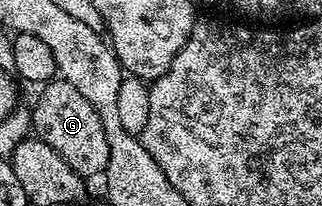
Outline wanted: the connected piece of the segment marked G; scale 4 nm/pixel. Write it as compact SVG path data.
M55 78L51 82L45 83L41 90L43 92L39 96L38 102L32 108L32 128L35 135L50 144L81 177L90 178L98 172L103 173L109 162L109 140L101 111L97 110L91 99L83 96L78 88L63 78Z

